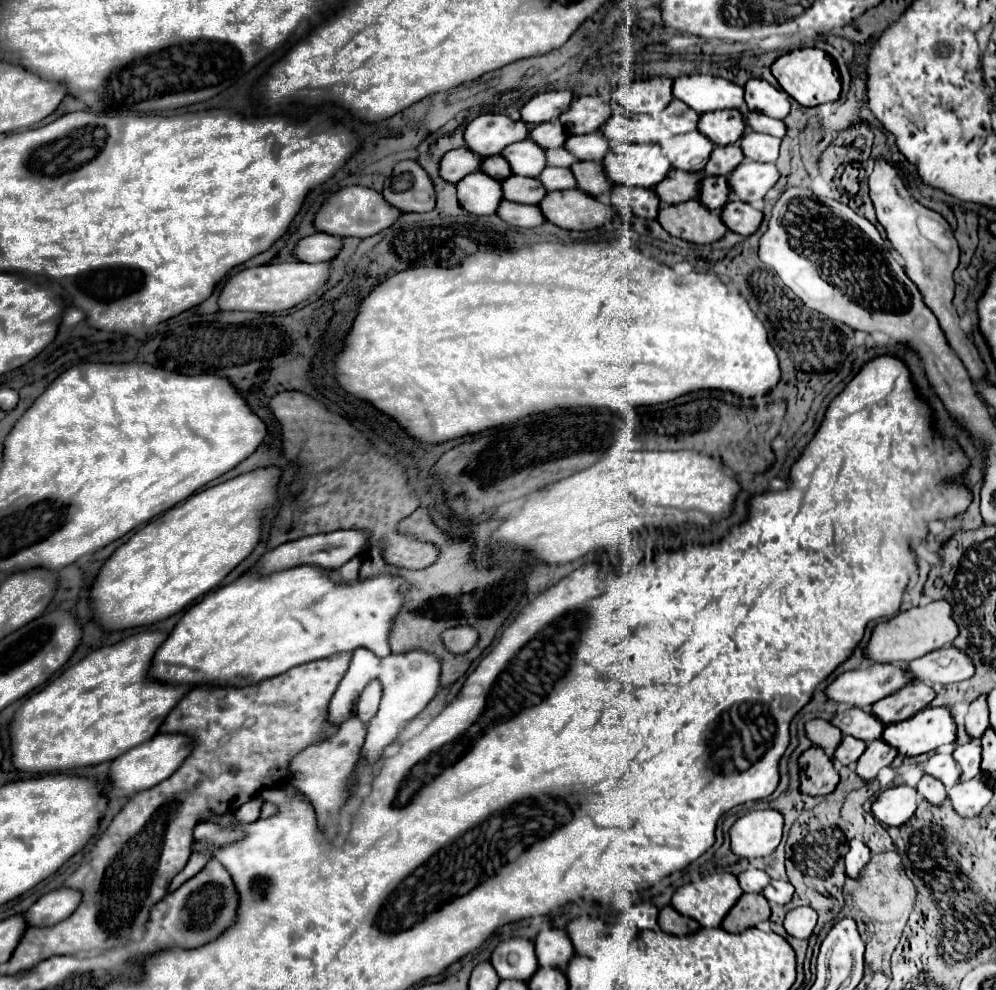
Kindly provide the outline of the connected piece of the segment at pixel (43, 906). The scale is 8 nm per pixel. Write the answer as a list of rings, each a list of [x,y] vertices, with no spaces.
[[[57,888],[45,896],[41,896],[23,916],[27,926],[53,926],[67,916],[71,916],[73,908],[79,904],[77,890]]]

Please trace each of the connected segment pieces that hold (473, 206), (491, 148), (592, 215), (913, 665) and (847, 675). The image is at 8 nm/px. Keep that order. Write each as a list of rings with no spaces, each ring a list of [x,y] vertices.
[[[471,172],[461,182],[457,182],[457,198],[463,210],[485,216],[495,214],[501,196],[501,184],[483,172]]]
[[[481,114],[465,130],[467,148],[481,158],[495,156],[501,148],[521,142],[527,136],[529,130],[521,120],[513,122],[503,114]]]
[[[577,188],[547,192],[539,208],[545,220],[565,230],[593,230],[603,226],[609,218],[607,204]]]
[[[949,644],[929,652],[923,658],[911,660],[909,664],[905,664],[905,672],[911,676],[913,684],[951,684],[967,680],[973,674],[973,664],[969,664],[969,658],[961,650],[951,648]]]
[[[869,664],[849,672],[843,672],[825,688],[825,696],[835,704],[847,704],[867,710],[875,700],[889,696],[897,688],[903,688],[911,680],[905,680],[901,666]]]

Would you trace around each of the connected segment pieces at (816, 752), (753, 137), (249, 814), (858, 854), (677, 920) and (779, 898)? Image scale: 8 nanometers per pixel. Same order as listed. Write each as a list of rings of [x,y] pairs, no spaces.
[[[811,746],[799,756],[799,790],[807,796],[825,796],[833,792],[839,782],[839,774],[833,768],[831,758],[817,746]]]
[[[747,128],[747,132],[741,136],[739,146],[745,154],[747,160],[755,162],[775,162],[779,154],[779,142],[775,136],[769,134],[759,134]]]
[[[251,798],[249,802],[245,802],[237,812],[235,812],[235,818],[239,824],[245,824],[245,822],[253,822],[259,818],[261,814],[261,806],[263,806],[263,798]]]
[[[853,840],[849,846],[851,848],[849,848],[847,856],[845,856],[845,874],[855,880],[859,876],[859,870],[869,862],[871,852],[861,840]]]
[[[665,906],[665,908],[659,912],[659,926],[661,926],[663,932],[673,934],[673,936],[693,934],[693,932],[697,932],[697,930],[701,928],[695,920],[681,916],[681,914],[675,912],[671,906]]]
[[[773,880],[765,890],[763,896],[771,902],[771,904],[787,904],[793,896],[793,886],[789,882],[781,882],[781,880]]]

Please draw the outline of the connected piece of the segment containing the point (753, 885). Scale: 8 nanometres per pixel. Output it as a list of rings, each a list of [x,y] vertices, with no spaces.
[[[749,868],[749,870],[741,872],[737,876],[737,880],[739,880],[739,886],[743,892],[761,892],[771,882],[769,874],[765,870],[757,870],[757,868]]]

